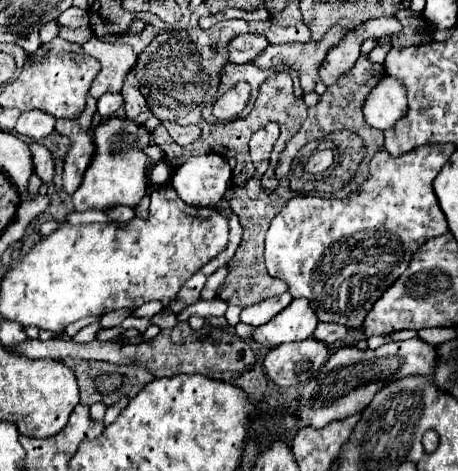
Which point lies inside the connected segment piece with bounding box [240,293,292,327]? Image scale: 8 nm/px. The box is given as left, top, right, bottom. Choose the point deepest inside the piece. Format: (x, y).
(261, 313)

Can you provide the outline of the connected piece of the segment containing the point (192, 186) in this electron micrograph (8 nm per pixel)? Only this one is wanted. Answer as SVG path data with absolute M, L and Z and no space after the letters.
M216 153L190 157L172 177L172 187L188 205L214 207L232 185L228 160Z

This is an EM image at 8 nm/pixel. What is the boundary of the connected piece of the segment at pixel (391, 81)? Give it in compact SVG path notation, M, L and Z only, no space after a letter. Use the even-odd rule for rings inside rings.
M384 75L364 101L364 119L374 129L390 129L408 111L406 89L400 79Z

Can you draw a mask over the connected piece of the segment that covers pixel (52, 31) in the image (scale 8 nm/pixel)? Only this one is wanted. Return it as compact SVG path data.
M52 21L52 23L46 23L46 25L40 29L40 39L42 39L42 43L48 43L48 41L52 41L58 33L60 33L60 25L58 25L58 21Z

